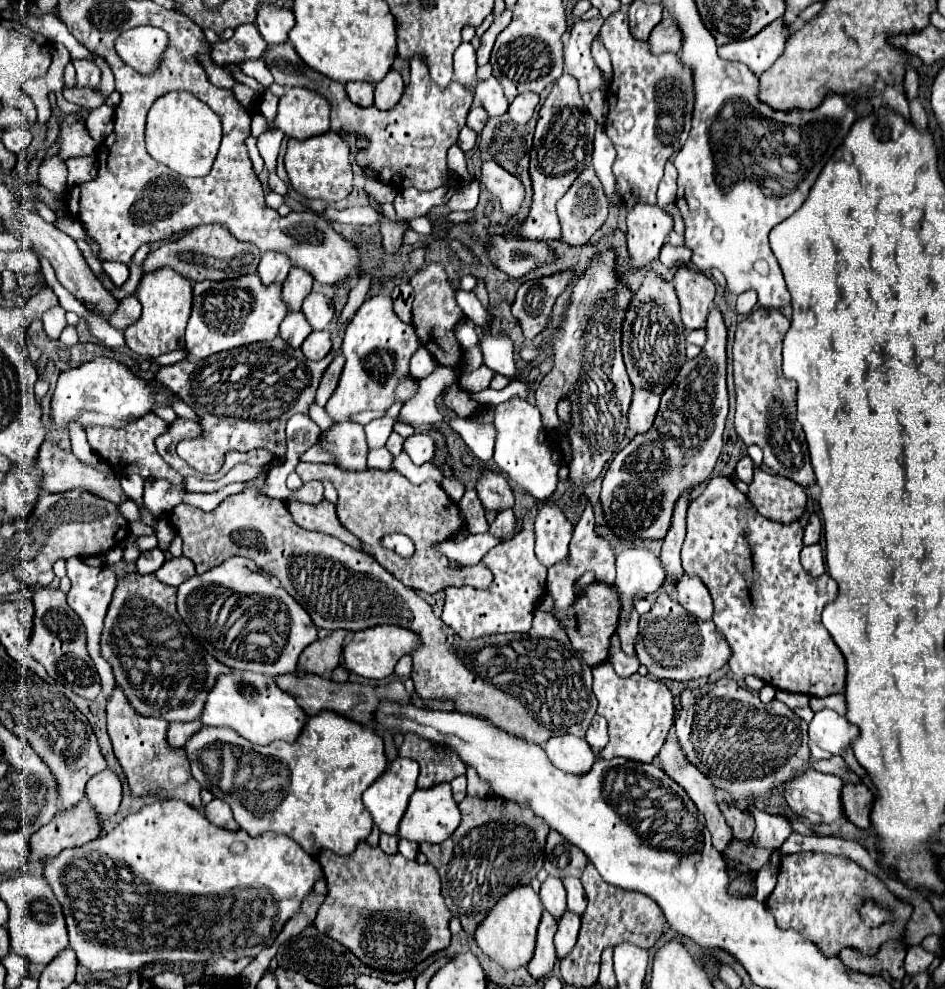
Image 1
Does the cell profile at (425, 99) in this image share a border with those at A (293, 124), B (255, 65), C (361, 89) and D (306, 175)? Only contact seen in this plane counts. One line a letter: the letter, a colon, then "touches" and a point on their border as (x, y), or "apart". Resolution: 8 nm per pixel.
A: touches (320, 94)
B: touches (268, 69)
C: touches (352, 101)
D: touches (344, 138)

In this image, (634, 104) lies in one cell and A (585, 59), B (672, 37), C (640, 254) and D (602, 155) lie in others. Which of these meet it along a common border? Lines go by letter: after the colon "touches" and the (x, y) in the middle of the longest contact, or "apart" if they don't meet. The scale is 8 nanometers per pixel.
A: touches (600, 27)
B: touches (661, 52)
C: touches (642, 202)
D: touches (612, 164)

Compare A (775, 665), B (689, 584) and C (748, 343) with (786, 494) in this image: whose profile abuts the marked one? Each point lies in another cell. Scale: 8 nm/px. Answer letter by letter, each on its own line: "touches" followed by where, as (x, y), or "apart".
A: touches (765, 516)
B: apart
C: touches (785, 477)

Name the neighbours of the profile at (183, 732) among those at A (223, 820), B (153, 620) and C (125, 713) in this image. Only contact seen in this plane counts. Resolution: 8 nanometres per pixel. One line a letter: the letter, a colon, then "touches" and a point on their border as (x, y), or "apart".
A: apart
B: touches (183, 721)
C: touches (167, 742)

